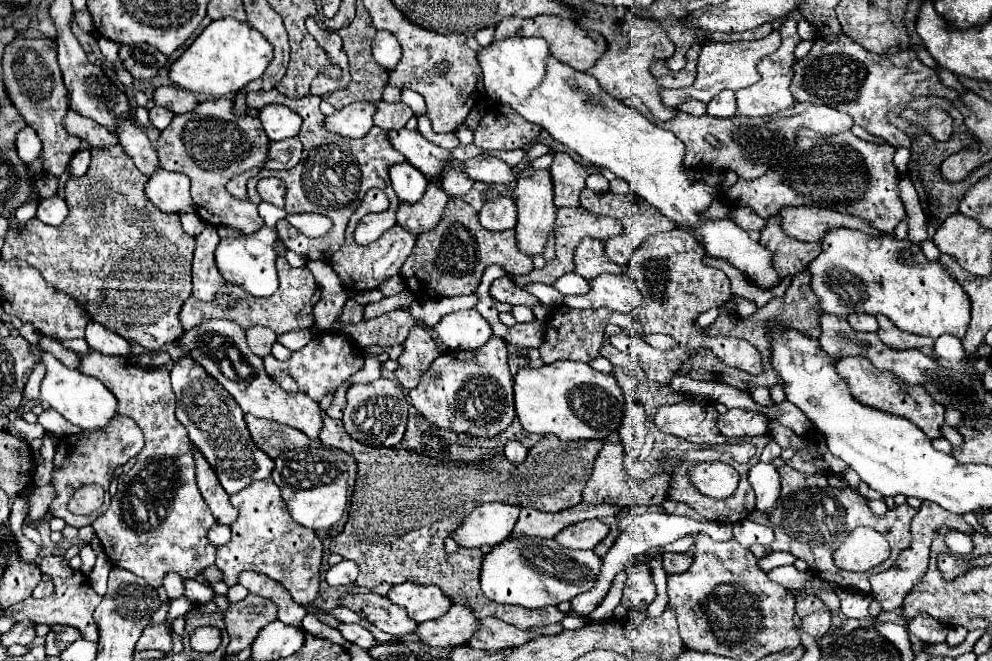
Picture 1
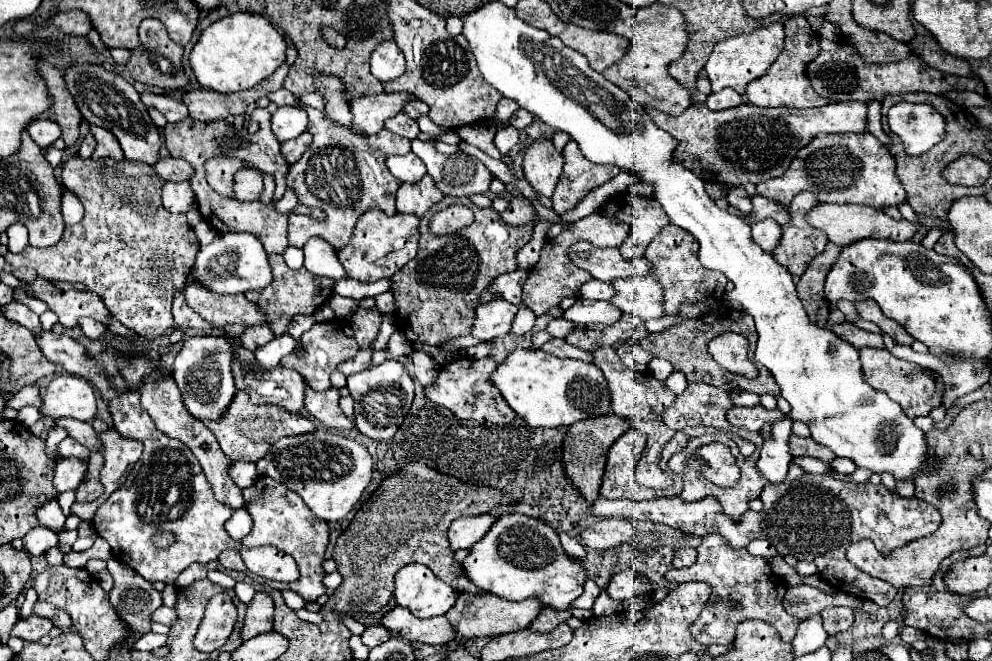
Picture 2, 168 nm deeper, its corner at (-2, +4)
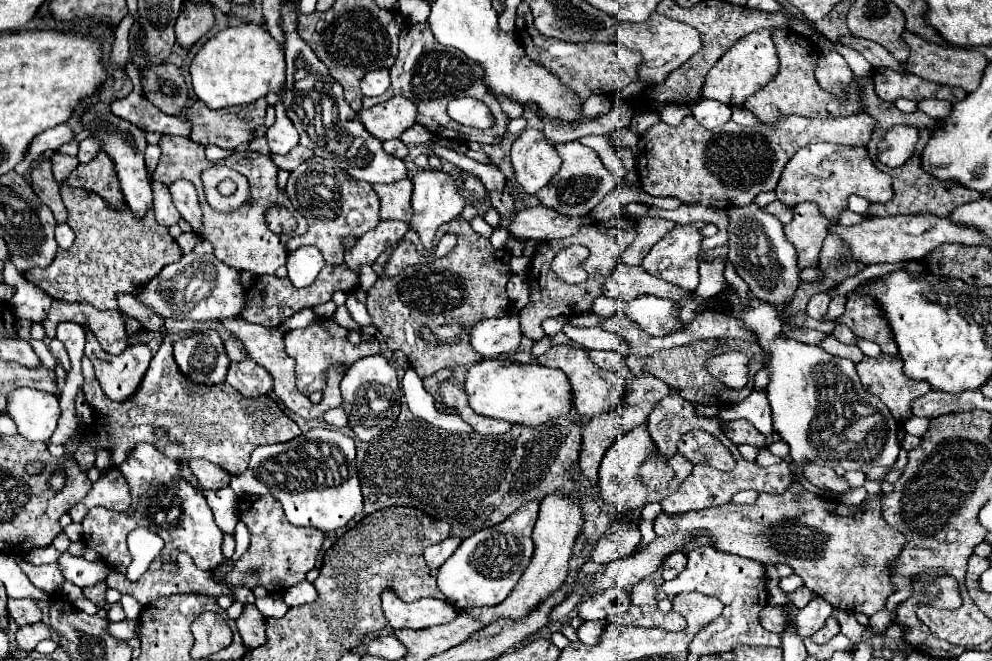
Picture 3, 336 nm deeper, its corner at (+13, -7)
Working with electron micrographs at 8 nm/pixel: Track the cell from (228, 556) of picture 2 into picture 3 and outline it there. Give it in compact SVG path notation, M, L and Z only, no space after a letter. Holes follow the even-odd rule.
M243 496L239 500L239 518L245 522L251 534L251 544L247 552L237 560L233 572L221 574L213 572L213 578L223 586L245 586L245 588L257 588L263 586L267 592L283 594L291 586L305 580L305 574L315 566L315 558L321 550L325 534L321 530L313 528L297 528L293 526L283 510L281 504L273 496ZM259 570L259 574L247 576L247 572Z

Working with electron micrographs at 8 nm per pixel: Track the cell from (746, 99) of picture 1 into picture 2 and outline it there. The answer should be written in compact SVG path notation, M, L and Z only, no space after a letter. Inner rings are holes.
M796 15L796 17L788 17L784 19L784 29L786 29L786 43L784 49L780 53L780 57L776 59L776 63L770 67L770 71L752 81L746 89L746 97L752 105L758 107L796 107L796 109L806 109L806 107L822 107L824 103L830 103L830 99L824 99L820 95L816 95L816 91L812 89L808 77L806 77L806 67L812 59L816 59L816 55L820 55L820 45L818 45L818 35L810 29L810 23L806 21L804 15Z

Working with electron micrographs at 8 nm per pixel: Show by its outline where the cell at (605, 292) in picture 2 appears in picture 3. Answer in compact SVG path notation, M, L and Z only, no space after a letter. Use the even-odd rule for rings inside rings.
M597 296L593 300L593 306L591 306L591 312L603 316L603 318L609 318L613 314L617 314L617 310L621 310L621 302L613 300L613 298L605 298L605 296Z

